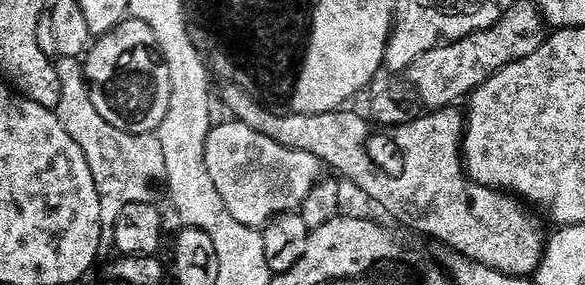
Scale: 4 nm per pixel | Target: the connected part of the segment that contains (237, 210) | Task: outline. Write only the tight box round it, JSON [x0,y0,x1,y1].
[204,121,324,229]

